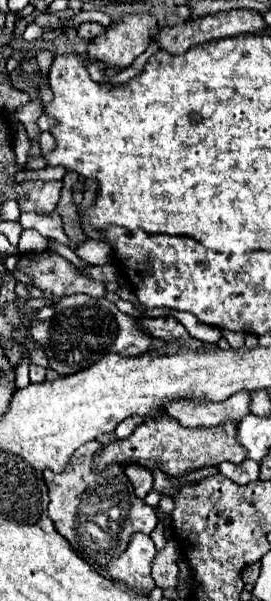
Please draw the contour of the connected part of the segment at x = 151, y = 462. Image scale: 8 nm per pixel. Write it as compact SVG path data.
M160 414L158 418L146 418L128 438L116 440L98 452L94 458L94 468L104 470L108 464L132 464L138 462L140 466L148 466L150 470L162 470L168 476L182 476L190 470L204 468L204 466L218 466L220 462L228 460L232 464L240 464L246 458L246 450L236 440L238 422L226 420L224 424L212 428L186 428L176 418L168 414Z

